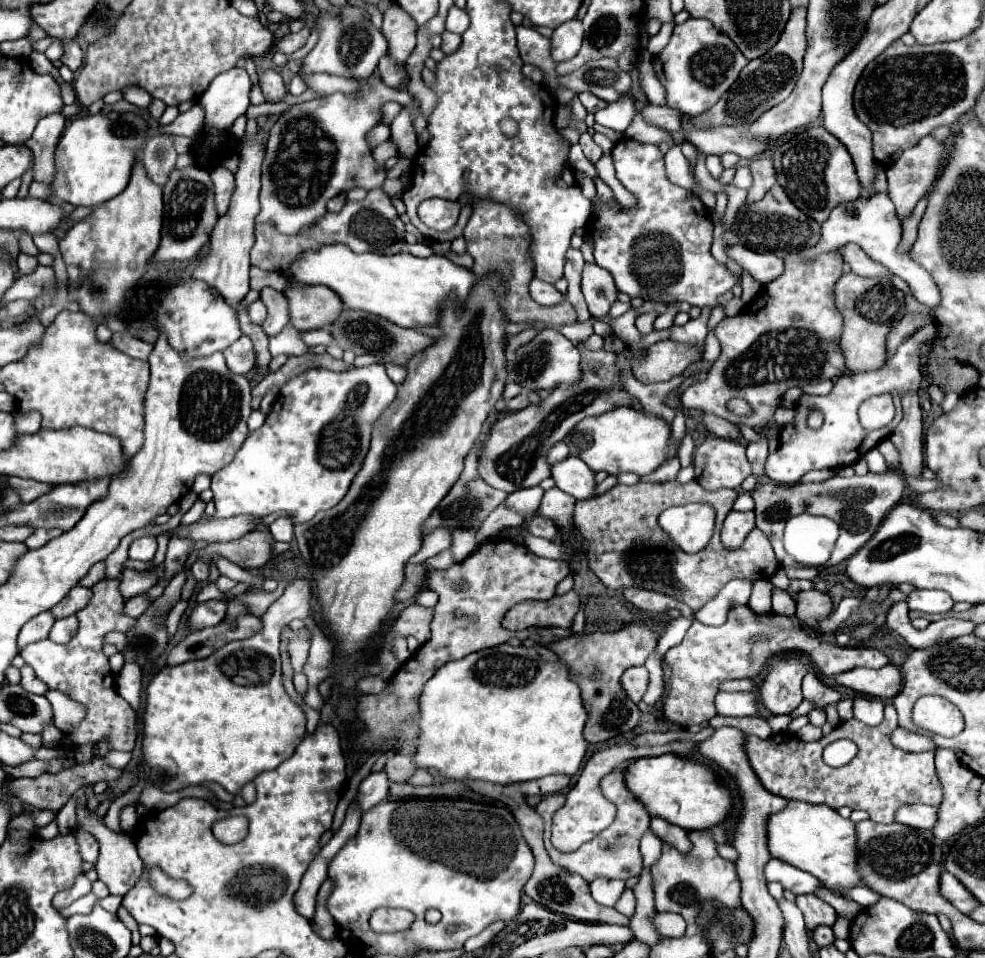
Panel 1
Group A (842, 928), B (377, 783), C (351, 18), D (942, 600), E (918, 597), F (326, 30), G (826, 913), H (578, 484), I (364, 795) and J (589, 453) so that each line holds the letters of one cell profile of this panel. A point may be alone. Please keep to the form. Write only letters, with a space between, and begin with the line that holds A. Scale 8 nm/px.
A
B I
C F
D E
G
H
J

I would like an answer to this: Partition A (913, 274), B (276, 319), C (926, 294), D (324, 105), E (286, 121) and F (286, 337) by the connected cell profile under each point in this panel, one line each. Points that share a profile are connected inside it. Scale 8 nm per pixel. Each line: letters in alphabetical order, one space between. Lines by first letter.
A C
B
D E
F

